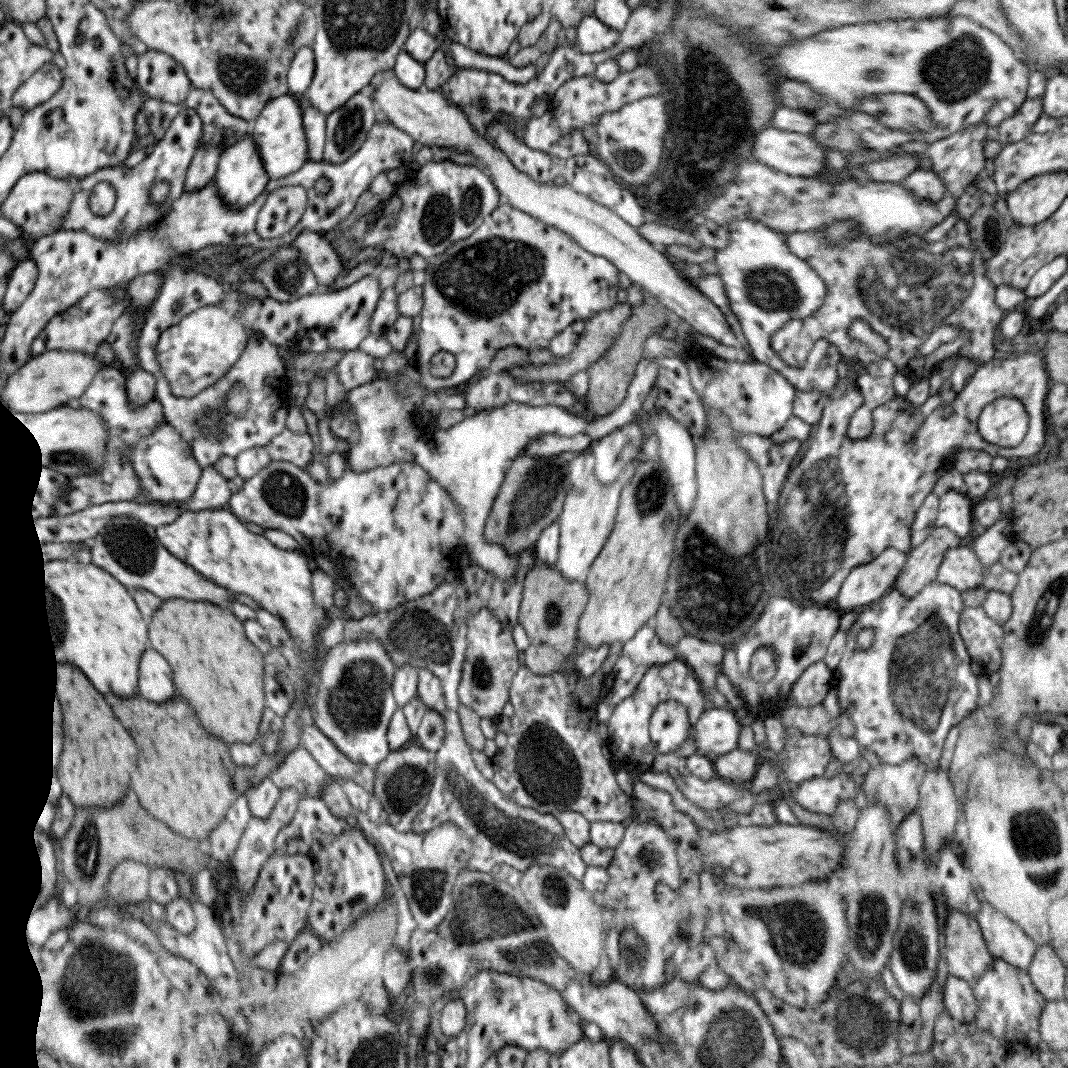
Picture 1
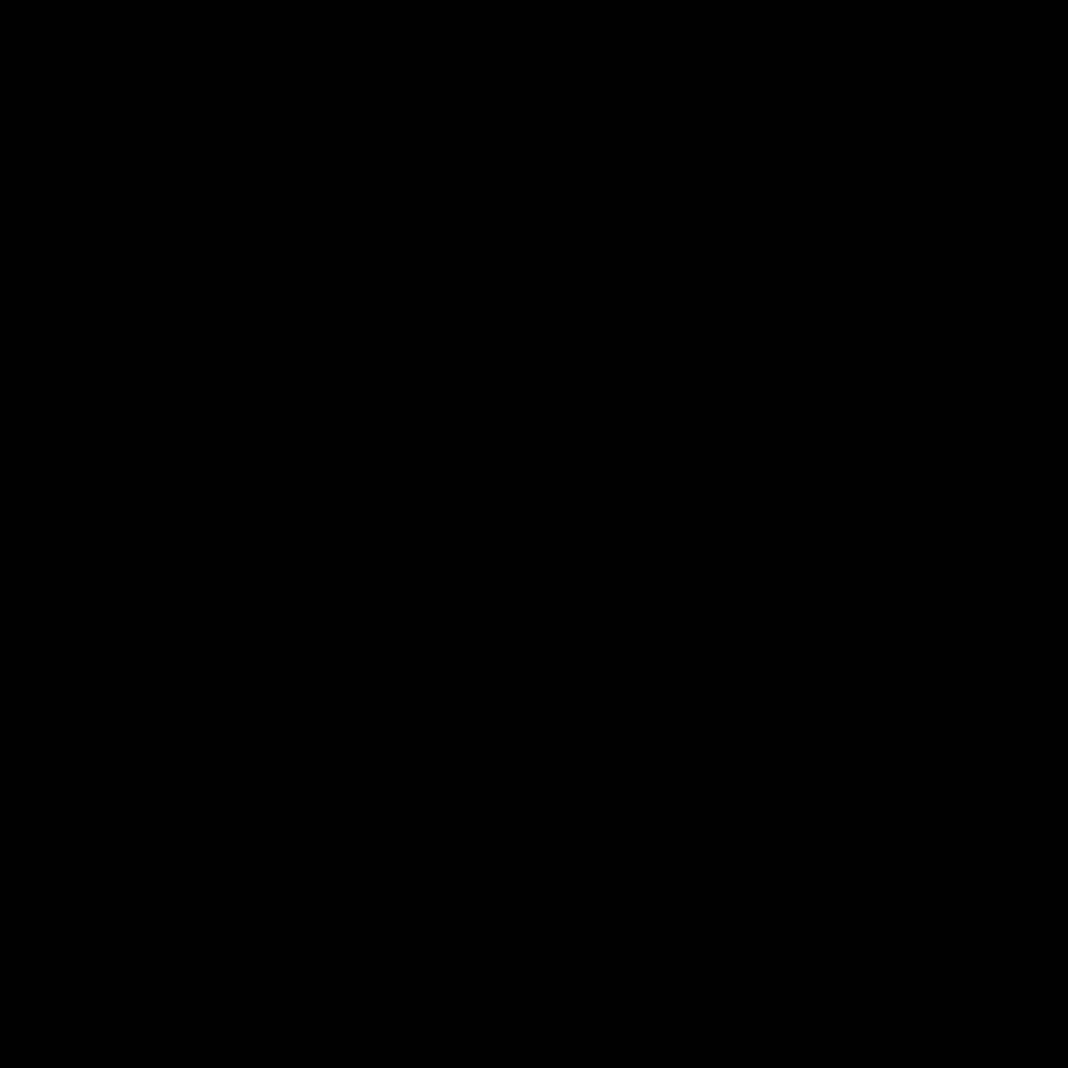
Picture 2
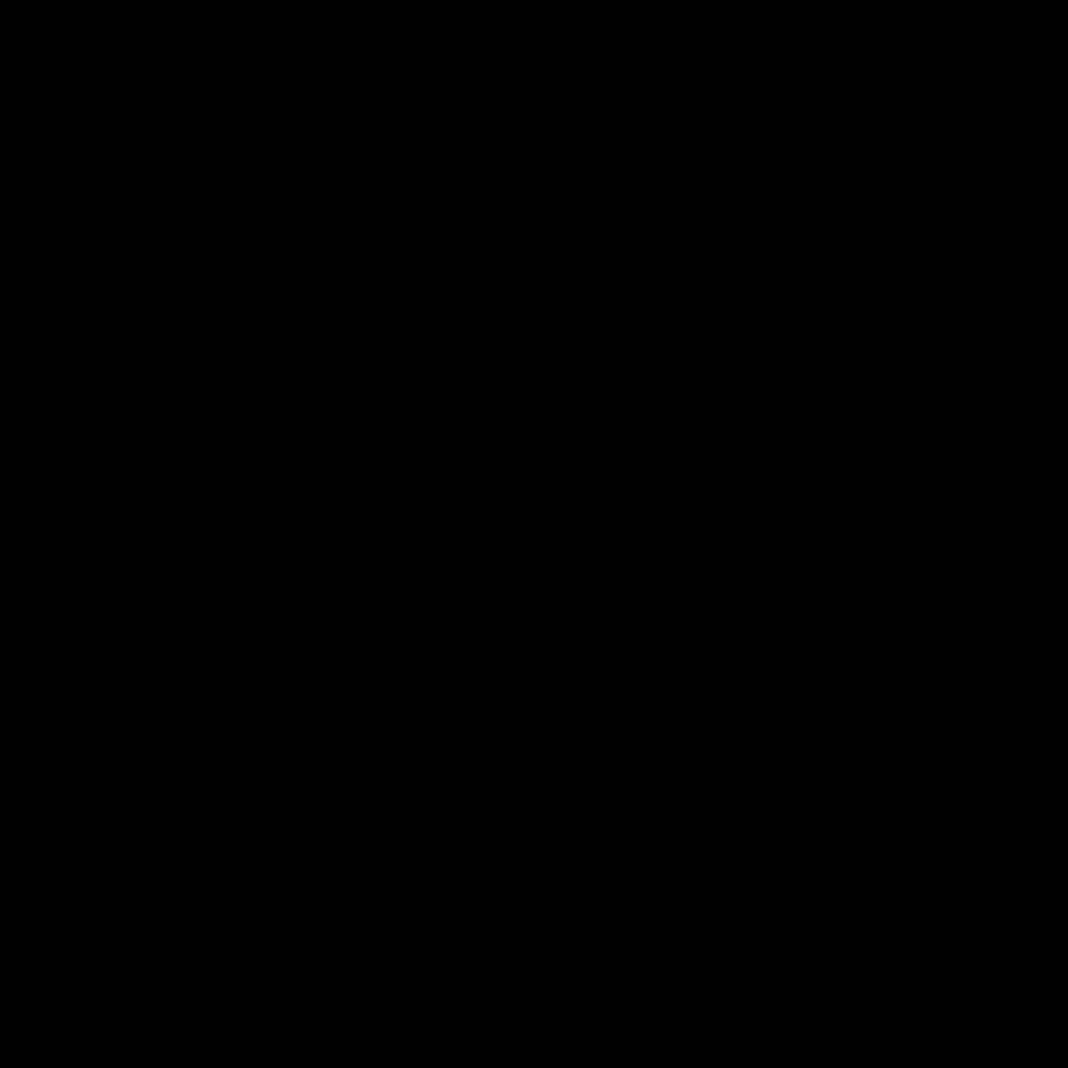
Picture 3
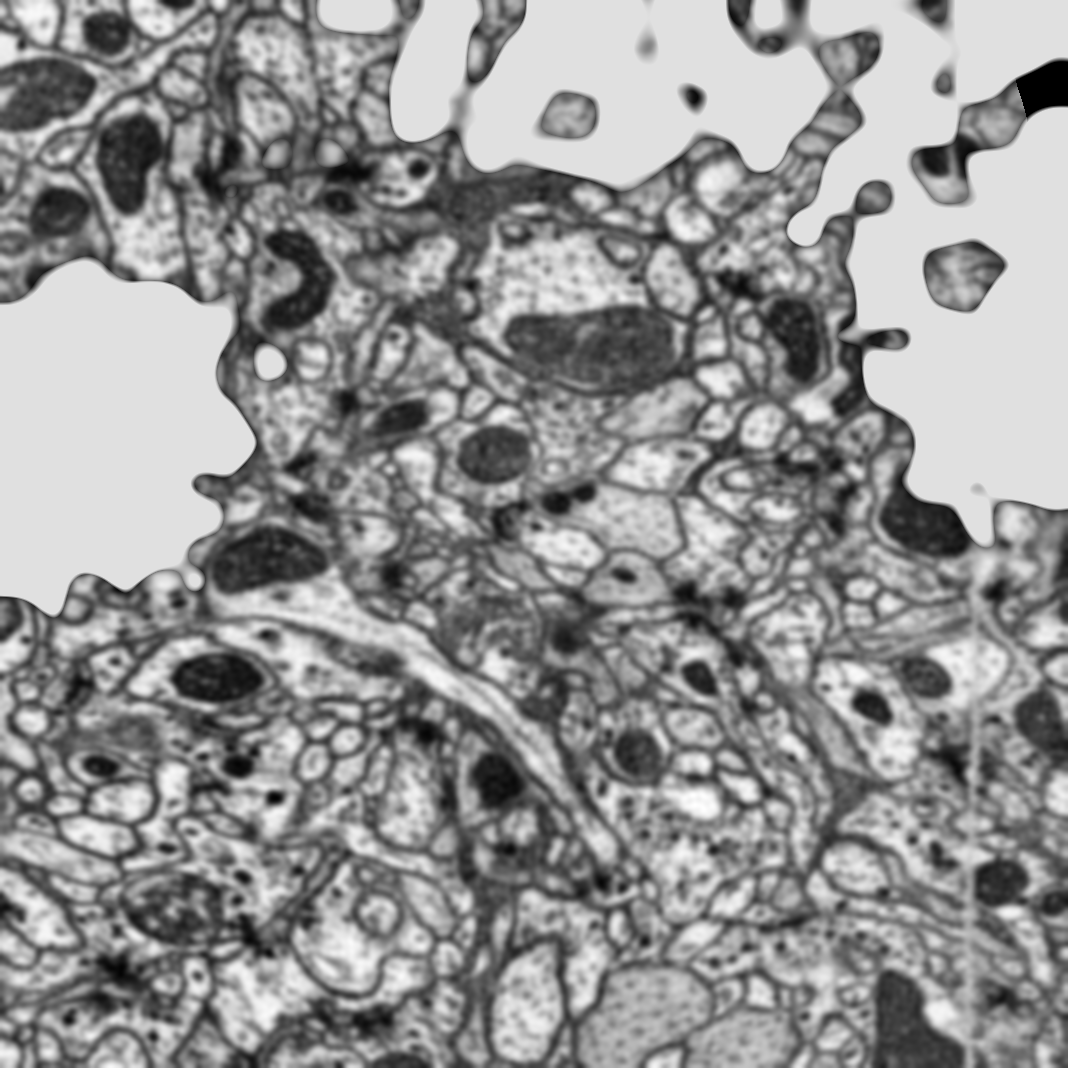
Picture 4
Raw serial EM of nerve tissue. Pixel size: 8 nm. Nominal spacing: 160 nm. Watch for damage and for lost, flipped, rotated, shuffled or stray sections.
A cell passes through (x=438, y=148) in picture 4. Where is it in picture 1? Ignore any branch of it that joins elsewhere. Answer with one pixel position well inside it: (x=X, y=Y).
(x=1066, y=363)

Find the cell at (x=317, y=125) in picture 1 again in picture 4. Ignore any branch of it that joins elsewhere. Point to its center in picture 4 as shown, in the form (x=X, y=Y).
(x=61, y=805)

